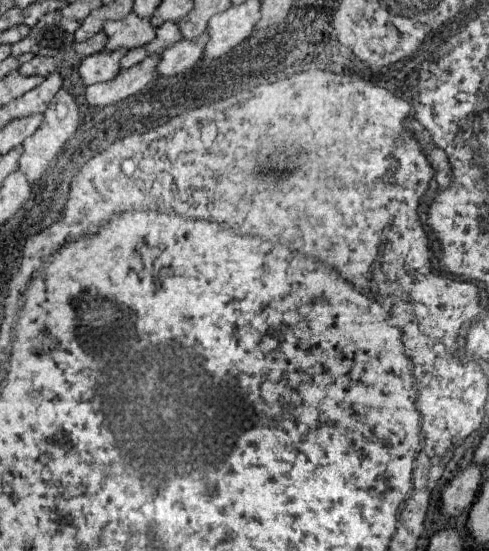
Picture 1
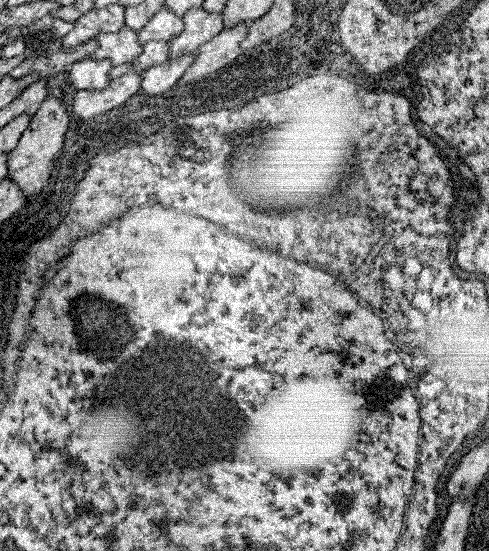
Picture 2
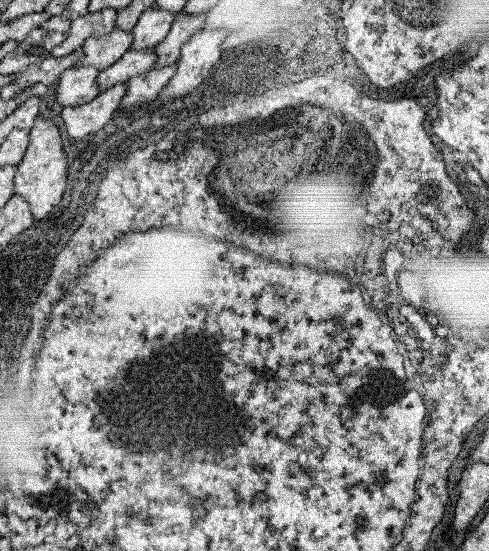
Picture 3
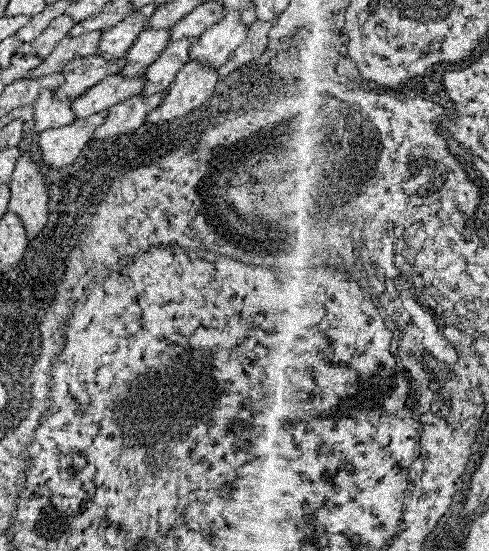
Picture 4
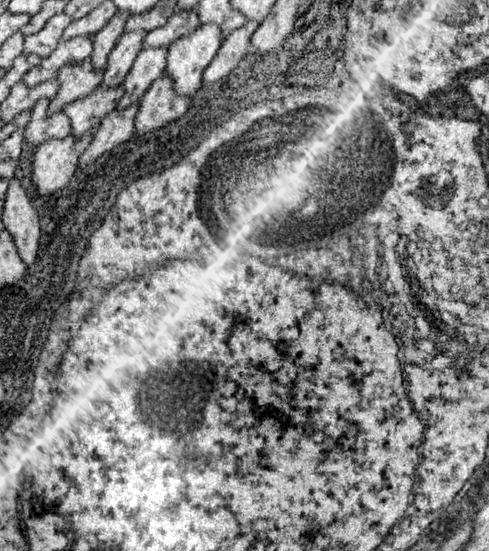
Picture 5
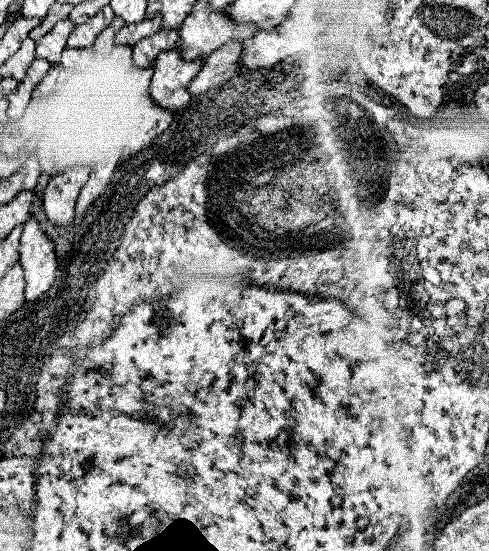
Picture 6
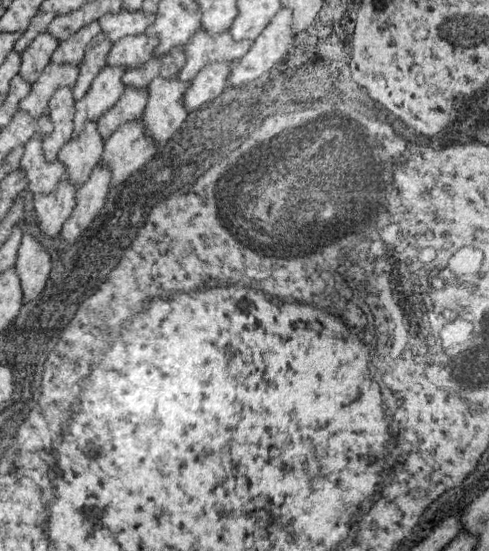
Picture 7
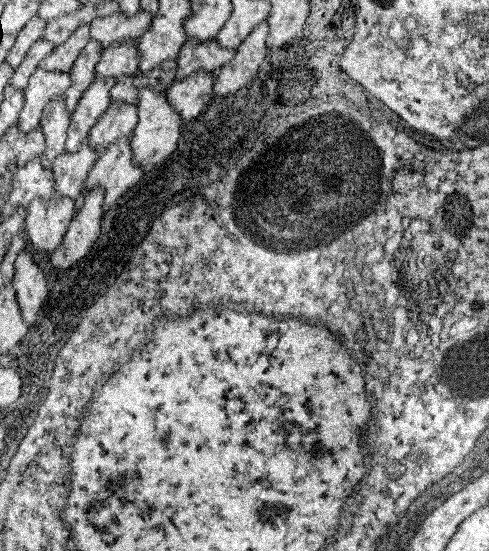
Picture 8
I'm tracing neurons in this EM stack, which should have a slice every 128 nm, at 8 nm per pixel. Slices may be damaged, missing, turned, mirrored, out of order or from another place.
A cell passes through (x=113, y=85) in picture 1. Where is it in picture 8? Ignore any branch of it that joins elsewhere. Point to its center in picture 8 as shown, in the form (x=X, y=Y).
(x=46, y=224)

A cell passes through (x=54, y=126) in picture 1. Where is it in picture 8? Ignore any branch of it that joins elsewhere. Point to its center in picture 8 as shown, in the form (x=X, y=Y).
(x=30, y=284)

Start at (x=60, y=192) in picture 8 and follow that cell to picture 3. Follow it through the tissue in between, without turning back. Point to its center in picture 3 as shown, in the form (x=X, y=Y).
(x=134, y=63)

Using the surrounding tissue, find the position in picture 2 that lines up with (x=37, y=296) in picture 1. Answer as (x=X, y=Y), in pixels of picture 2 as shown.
(x=31, y=295)

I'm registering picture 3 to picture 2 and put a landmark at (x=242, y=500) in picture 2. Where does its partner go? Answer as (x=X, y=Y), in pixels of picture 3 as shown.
(x=238, y=502)

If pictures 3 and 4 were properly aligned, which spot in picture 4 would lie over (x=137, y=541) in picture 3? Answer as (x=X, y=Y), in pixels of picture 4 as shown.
(x=128, y=544)

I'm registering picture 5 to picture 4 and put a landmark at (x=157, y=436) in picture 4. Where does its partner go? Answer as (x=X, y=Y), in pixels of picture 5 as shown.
(x=171, y=428)

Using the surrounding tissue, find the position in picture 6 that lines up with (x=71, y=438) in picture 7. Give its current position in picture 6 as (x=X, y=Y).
(x=67, y=450)

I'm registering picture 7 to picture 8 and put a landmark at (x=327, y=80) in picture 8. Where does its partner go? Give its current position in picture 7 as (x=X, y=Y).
(x=331, y=86)

